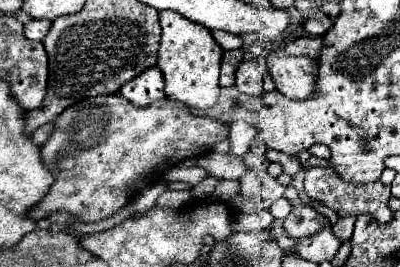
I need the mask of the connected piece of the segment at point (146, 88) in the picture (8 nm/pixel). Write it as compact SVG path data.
M157 66L145 70L143 74L139 74L139 78L133 78L131 82L127 82L127 86L123 86L121 94L135 106L149 106L149 104L165 98L161 70Z

